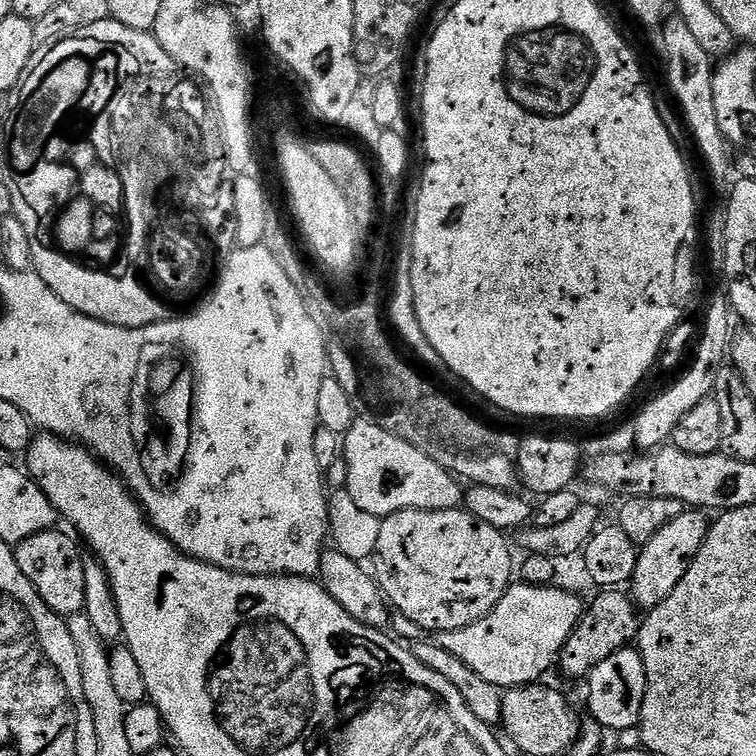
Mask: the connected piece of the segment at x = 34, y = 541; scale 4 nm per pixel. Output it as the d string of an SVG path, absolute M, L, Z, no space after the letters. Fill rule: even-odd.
M49 530L34 534L15 545L14 551L22 574L26 574L30 582L34 582L42 602L46 602L46 606L50 606L50 610L54 610L57 616L65 618L84 611L86 602L85 553L81 545L67 531L64 531L65 533L56 531Z

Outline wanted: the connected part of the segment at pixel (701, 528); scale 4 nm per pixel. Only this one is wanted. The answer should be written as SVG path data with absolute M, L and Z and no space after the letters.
M682 510L639 549L640 557L630 581L630 595L637 609L651 610L658 607L666 602L674 586L678 586L708 533L710 520L704 516L707 515L700 510Z

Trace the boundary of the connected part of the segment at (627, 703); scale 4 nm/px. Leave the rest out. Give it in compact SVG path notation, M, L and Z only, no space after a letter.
M625 646L614 650L614 654L610 654L610 658L602 658L602 662L598 662L598 666L594 666L589 670L586 683L588 683L587 715L595 720L601 728L615 734L639 725L640 715L642 714L642 702L646 698L646 666L635 647Z

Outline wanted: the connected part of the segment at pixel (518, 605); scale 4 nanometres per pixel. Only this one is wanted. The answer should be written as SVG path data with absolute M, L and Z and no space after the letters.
M513 583L478 622L435 633L432 641L502 690L535 683L541 679L540 674L557 663L562 646L586 607L583 599L580 601L574 593L556 587Z

